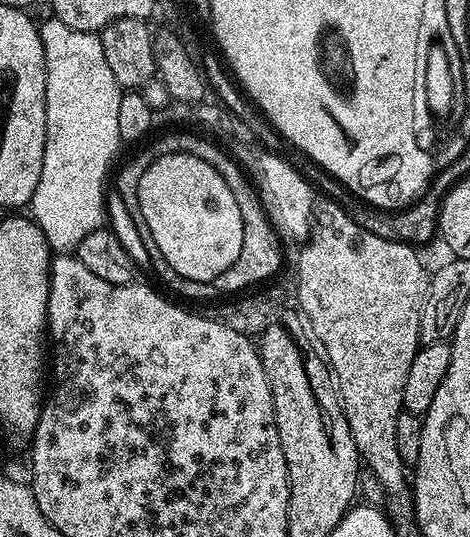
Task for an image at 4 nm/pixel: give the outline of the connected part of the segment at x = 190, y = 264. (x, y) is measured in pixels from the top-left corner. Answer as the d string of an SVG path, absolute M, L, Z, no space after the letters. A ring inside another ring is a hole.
M172 153L154 159L138 182L138 204L144 213L144 222L148 225L150 242L160 249L162 262L171 267L182 279L190 283L213 284L216 277L240 257L240 245L244 245L244 221L240 221L240 208L236 205L236 197L232 197L232 189L228 189L224 177L208 165L199 155L188 153Z

